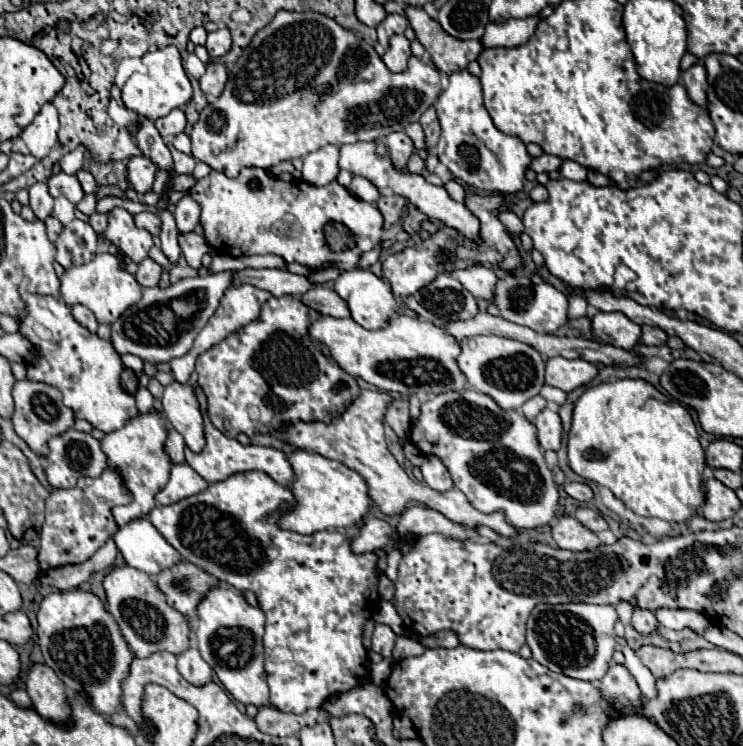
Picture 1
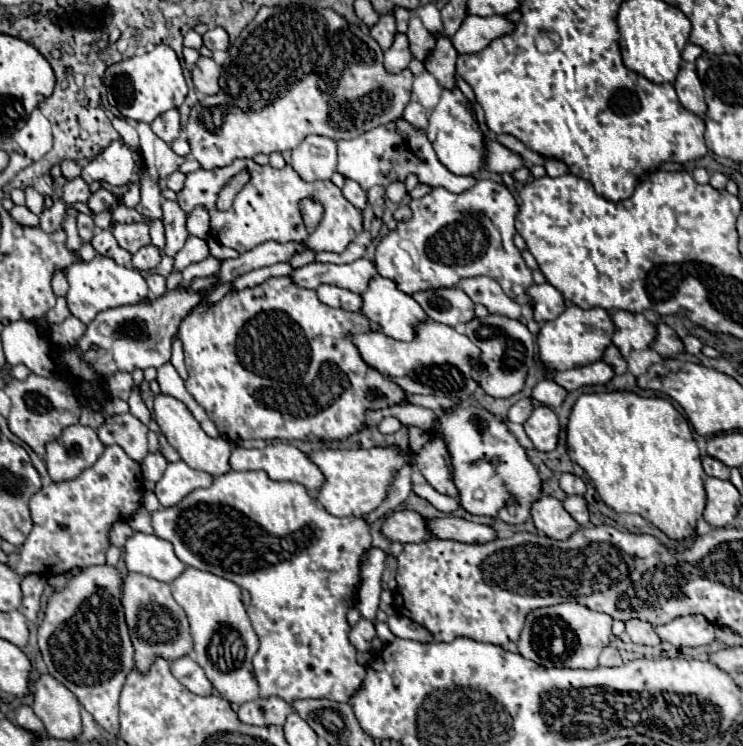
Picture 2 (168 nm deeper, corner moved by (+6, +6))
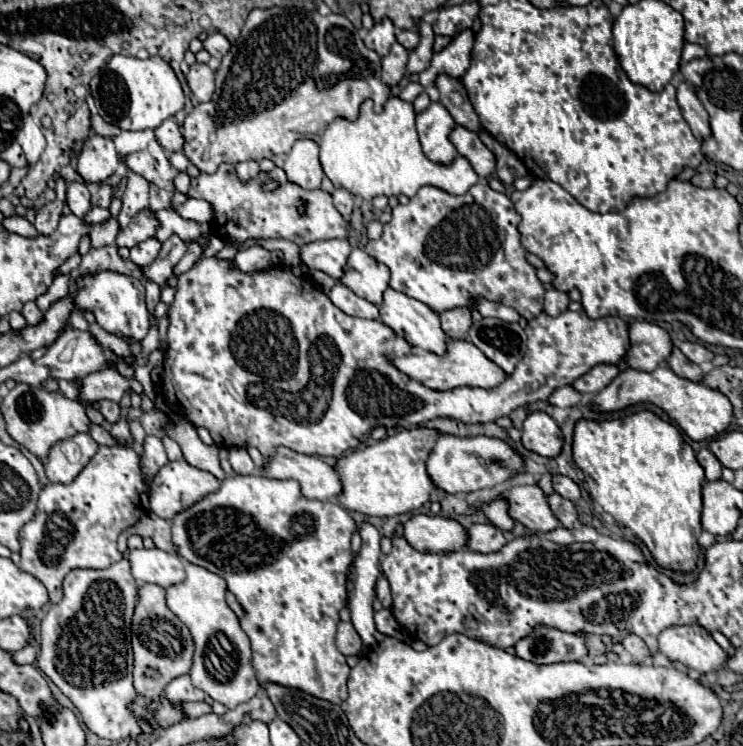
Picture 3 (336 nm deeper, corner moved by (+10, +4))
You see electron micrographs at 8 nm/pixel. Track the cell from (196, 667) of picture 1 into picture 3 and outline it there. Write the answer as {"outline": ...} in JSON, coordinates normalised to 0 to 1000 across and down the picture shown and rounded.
{"outline":[[[245,905],[245,908],[237,908],[226,916],[226,921],[221,924],[221,934],[234,942],[234,945],[242,945],[248,940],[275,940],[275,929],[269,924],[264,924],[256,913],[253,905]]]}

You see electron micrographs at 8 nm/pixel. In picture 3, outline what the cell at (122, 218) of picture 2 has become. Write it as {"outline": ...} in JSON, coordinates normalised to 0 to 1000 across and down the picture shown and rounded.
{"outline":[[[148,291],[148,294],[140,296],[140,299],[124,302],[124,310],[121,310],[121,326],[124,326],[124,331],[153,328],[156,312],[159,312],[159,296],[156,296],[153,291]]]}

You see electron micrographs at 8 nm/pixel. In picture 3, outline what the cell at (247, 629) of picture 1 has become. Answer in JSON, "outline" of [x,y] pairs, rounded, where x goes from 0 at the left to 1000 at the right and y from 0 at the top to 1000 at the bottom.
{"outline":[[[250,755],[248,763],[248,782],[229,787],[223,803],[229,819],[256,843],[261,854],[264,873],[256,910],[261,921],[283,932],[288,940],[304,945],[307,950],[315,950],[318,945],[336,940],[350,926],[347,908],[336,889],[336,857],[326,846],[315,819],[304,811],[304,779],[296,771],[277,765],[275,760],[266,760],[261,755]]]}

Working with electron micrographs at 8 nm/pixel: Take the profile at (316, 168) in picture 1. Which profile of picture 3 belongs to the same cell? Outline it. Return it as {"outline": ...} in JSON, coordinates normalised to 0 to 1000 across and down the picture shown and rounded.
{"outline":[[[401,186],[393,202],[385,208],[382,224],[388,240],[409,253],[428,253],[436,229],[428,213],[428,192],[420,186]]]}

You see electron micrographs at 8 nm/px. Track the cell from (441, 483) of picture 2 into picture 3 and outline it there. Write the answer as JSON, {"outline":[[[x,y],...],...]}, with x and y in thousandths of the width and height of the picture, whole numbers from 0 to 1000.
{"outline":[[[595,583],[581,602],[573,631],[581,639],[584,650],[600,661],[633,661],[643,655],[659,655],[665,650],[681,647],[705,629],[705,613],[689,602],[681,591],[665,586],[614,586]]]}

